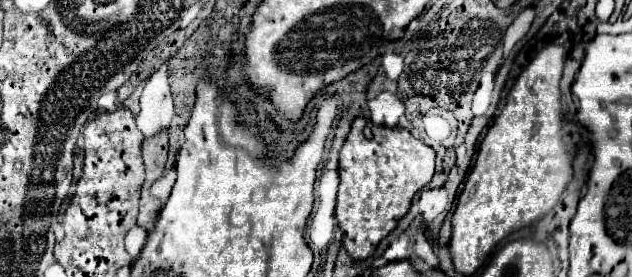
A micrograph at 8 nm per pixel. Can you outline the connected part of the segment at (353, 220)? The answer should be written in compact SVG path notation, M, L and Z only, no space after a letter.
M355 118L339 150L339 192L335 218L343 232L343 246L355 260L369 258L377 244L407 214L413 196L431 182L435 150L413 138L405 128L375 126L367 118Z

